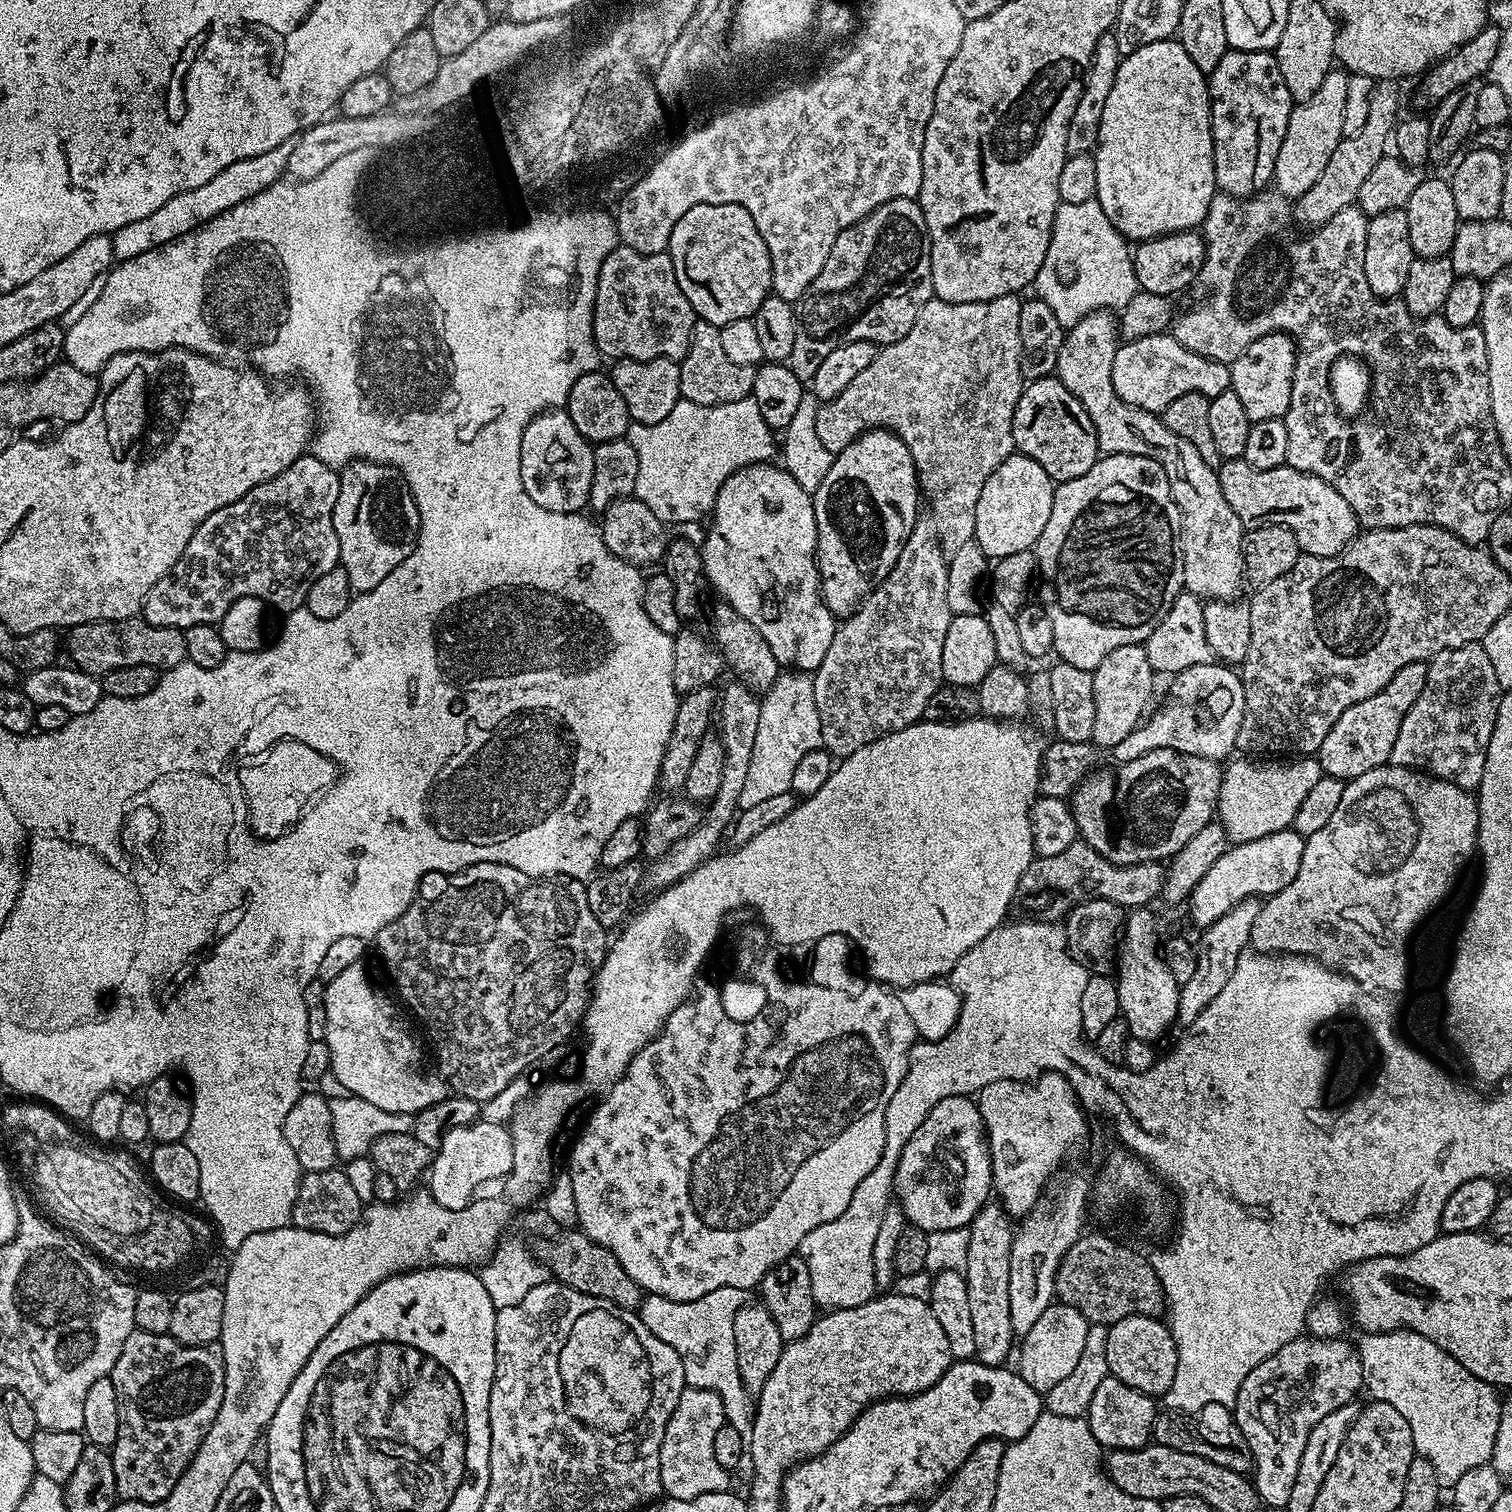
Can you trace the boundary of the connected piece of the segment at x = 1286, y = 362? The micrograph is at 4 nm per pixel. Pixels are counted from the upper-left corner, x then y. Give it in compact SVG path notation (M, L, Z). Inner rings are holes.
M1268 330L1268 333L1266 333L1265 336L1259 336L1260 335L1257 335L1255 338L1252 338L1257 338L1257 340L1250 341L1249 344L1245 346L1244 353L1242 353L1236 361L1231 361L1232 386L1230 390L1234 394L1238 394L1238 399L1242 401L1242 406L1245 408L1246 414L1253 422L1258 420L1283 420L1284 415L1290 410L1290 390L1292 389L1292 383L1294 382L1294 366L1296 365L1296 342L1293 337L1289 336L1288 333L1283 330Z

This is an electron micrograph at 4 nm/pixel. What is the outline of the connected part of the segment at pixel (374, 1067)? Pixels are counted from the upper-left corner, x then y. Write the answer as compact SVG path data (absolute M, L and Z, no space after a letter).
M363 963L342 970L338 978L324 984L324 1005L326 1006L326 1030L323 1043L328 1044L328 1060L332 1063L332 1072L345 1093L365 1099L379 1109L398 1113L415 1114L448 1099L450 1089L443 1075L424 1069L424 1060L420 1057L420 1048L408 1029L408 1024L396 1013L392 1000L384 992L372 985Z

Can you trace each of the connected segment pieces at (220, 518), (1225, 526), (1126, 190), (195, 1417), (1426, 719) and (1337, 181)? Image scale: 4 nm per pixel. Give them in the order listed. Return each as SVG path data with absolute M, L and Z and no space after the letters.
M305 454L274 478L254 486L238 502L214 510L186 546L182 558L144 599L142 618L150 626L181 630L199 624L219 625L238 598L256 596L280 614L304 607L310 586L340 562L334 534L334 502L338 502L337 469Z
M1108 310L1086 314L1082 322L1065 331L1054 375L1078 402L1082 402L1082 410L1090 414L1101 453L1154 458L1166 470L1172 500L1180 511L1178 551L1184 558L1185 589L1204 602L1236 600L1240 587L1246 584L1242 558L1244 524L1238 514L1230 510L1226 494L1222 494L1219 471L1206 466L1198 450L1194 450L1186 438L1178 438L1174 430L1166 430L1157 413L1135 408L1118 398L1112 377L1117 347L1117 317Z
M1179 39L1150 42L1121 59L1118 74L1114 78L1114 86L1110 90L1110 98L1106 98L1106 106L1102 110L1102 122L1098 130L1098 144L1094 149L1094 155L1098 170L1098 190L1095 199L1102 206L1102 210L1106 210L1106 218L1110 218L1112 225L1123 234L1125 240L1129 242L1153 240L1159 236L1169 236L1172 232L1187 232L1203 225L1212 199L1218 194L1212 145L1212 100L1208 96L1206 73L1198 70L1198 66L1194 66L1190 54L1186 54Z
M134 1330L118 1354L110 1373L118 1394L118 1438L110 1449L114 1462L116 1495L121 1501L153 1504L165 1500L188 1468L202 1438L210 1430L224 1397L224 1351L219 1343L202 1346L179 1344L171 1334Z
M1480 642L1442 650L1427 661L1427 665L1426 686L1422 686L1418 702L1414 702L1406 718L1402 718L1398 738L1394 738L1391 763L1399 768L1415 768L1439 780L1449 780L1465 790L1479 789L1502 695L1498 674L1494 674L1494 666L1490 666L1490 658L1486 658L1486 650Z
M1381 80L1373 85L1366 126L1362 126L1358 134L1344 136L1338 146L1334 146L1334 154L1330 154L1330 162L1326 162L1326 170L1322 170L1318 182L1314 182L1314 186L1310 186L1310 190L1306 190L1306 194L1295 201L1295 223L1297 220L1300 224L1312 224L1308 226L1325 224L1330 222L1330 218L1334 218L1334 214L1338 214L1338 210L1353 207L1359 201L1362 182L1370 178L1374 166L1378 166L1380 159L1386 155L1384 143L1393 139L1394 129L1401 115L1400 86L1395 80Z

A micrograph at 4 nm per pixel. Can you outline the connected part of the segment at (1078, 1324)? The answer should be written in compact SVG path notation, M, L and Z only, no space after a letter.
M1053 1306L1048 1308L1030 1326L1030 1330L1018 1344L1018 1354L1020 1350L1020 1365L1018 1371L1020 1376L1034 1386L1034 1390L1041 1394L1047 1392L1062 1378L1070 1375L1074 1366L1078 1363L1078 1358L1082 1358L1082 1350L1086 1350L1086 1334L1090 1325L1077 1308L1071 1306Z

